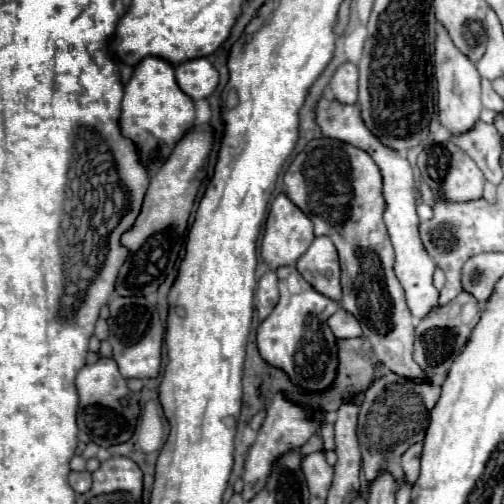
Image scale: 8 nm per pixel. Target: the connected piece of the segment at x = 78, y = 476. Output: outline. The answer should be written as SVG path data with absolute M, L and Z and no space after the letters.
M87 470L83 472L71 472L69 474L69 484L77 494L83 494L91 488L91 474Z

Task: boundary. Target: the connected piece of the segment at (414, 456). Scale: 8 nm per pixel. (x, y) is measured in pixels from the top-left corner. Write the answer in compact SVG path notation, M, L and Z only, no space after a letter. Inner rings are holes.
M417 442L417 444L413 444L413 446L401 456L401 466L403 466L403 470L405 470L405 478L403 478L401 482L411 482L411 484L413 484L413 482L417 480L417 476L419 476L421 448L423 448L423 444Z

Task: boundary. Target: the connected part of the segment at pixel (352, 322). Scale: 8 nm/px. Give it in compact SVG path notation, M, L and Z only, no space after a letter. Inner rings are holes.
M339 308L331 318L329 318L329 326L335 334L335 338L357 338L361 336L361 328L359 322L355 320L355 316L351 316L351 312Z

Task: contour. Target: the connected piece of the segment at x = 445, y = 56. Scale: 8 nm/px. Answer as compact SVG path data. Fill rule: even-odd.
M441 28L437 32L437 42L435 42L435 78L437 78L437 108L439 108L439 122L449 130L449 134L463 134L469 132L483 110L481 104L481 78L475 68L475 64L459 52L459 48L453 46L451 38L447 32Z

